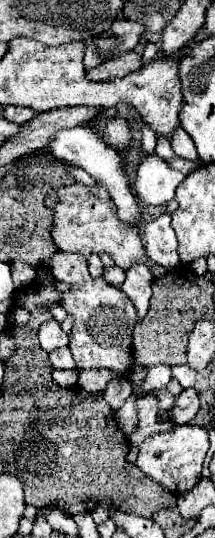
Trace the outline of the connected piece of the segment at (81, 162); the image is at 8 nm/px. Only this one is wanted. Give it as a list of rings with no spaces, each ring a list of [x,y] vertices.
[[[74,127],[74,129],[62,129],[62,131],[58,131],[50,139],[48,151],[52,151],[52,155],[56,155],[56,159],[66,161],[66,163],[74,163],[74,165],[86,169],[94,179],[102,181],[108,187],[108,191],[110,191],[110,195],[112,195],[112,199],[114,199],[114,203],[118,207],[120,219],[124,219],[124,223],[138,225],[138,221],[142,219],[142,209],[140,209],[134,193],[130,193],[130,183],[128,183],[126,171],[122,167],[122,159],[118,157],[118,153],[112,147],[108,147],[92,131],[92,127]]]

